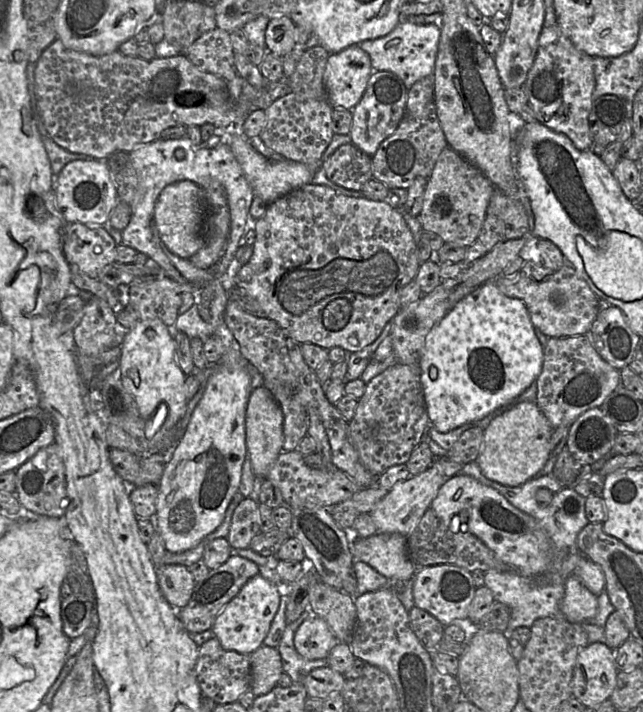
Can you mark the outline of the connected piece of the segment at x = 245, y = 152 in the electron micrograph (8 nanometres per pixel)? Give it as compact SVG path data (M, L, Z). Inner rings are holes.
M243 126L242 132L221 131L225 131L224 142L230 146L254 195L259 196L268 204L305 184L312 183L315 172L321 167L321 163L301 163L292 160L279 162L264 157L252 147L249 138L243 134Z

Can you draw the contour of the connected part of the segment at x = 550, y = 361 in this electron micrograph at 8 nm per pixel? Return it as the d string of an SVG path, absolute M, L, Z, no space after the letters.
M589 334L548 338L544 348L543 365L536 379L536 404L553 428L571 426L585 411L600 407L609 394L620 385L620 372L605 361L594 348Z

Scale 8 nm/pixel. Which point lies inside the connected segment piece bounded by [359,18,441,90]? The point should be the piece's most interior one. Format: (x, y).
(410, 50)

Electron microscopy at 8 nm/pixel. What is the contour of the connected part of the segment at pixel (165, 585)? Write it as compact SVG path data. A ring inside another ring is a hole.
M180 564L157 568L157 580L164 598L177 611L188 604L196 585L190 569Z

